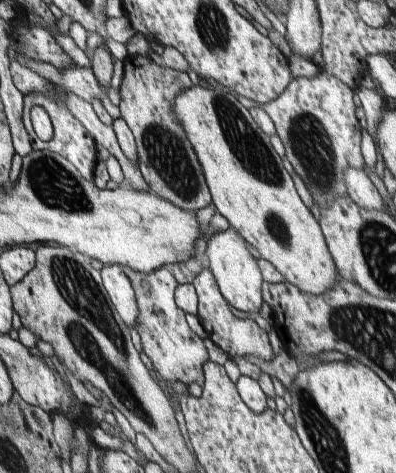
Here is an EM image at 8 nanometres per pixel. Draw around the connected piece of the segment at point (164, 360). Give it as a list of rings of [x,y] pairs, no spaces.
[[[121,266],[132,283],[136,293],[138,307],[139,333],[143,351],[151,360],[154,369],[161,379],[172,382],[183,382],[185,385],[197,383],[204,386],[202,365],[210,359],[207,348],[185,320],[185,312],[176,304],[174,291],[179,285],[170,267],[162,266],[152,273],[144,274],[127,266]]]

